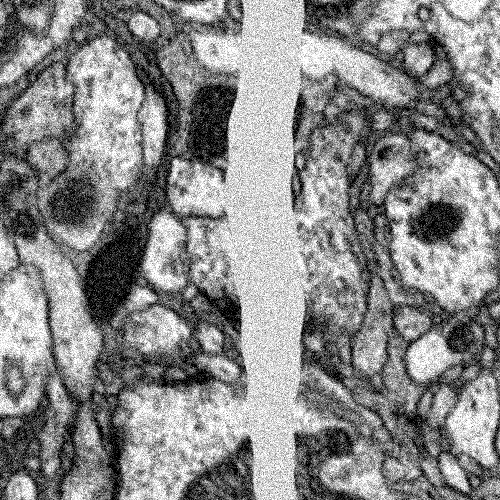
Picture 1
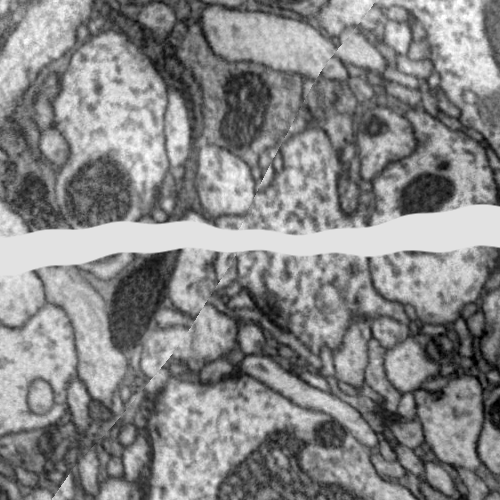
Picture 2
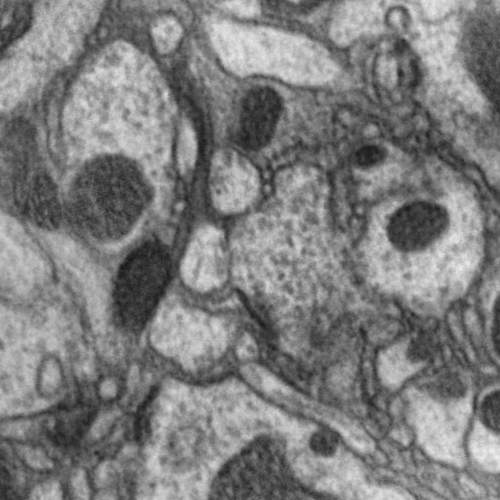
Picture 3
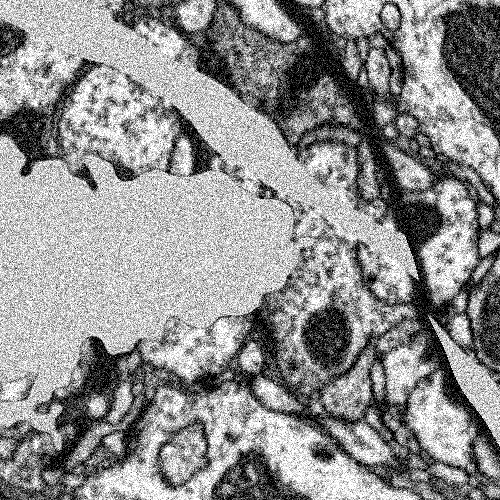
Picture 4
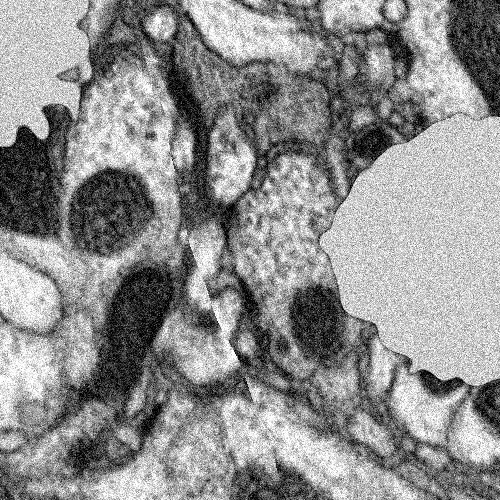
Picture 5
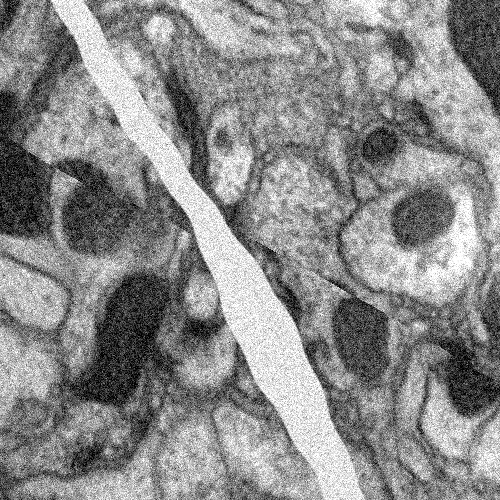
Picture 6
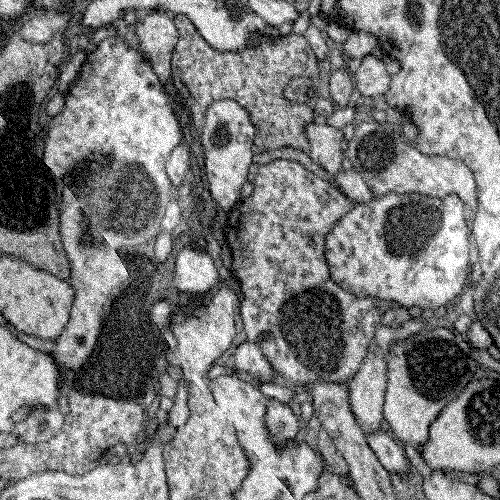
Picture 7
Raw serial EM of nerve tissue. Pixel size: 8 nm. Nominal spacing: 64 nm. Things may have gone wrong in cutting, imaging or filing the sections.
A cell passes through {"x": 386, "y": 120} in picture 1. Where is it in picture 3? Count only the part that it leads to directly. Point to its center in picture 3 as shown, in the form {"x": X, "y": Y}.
{"x": 346, "y": 117}

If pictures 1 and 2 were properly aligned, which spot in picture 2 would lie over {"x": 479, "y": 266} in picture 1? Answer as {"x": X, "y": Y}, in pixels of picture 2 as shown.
{"x": 460, "y": 277}

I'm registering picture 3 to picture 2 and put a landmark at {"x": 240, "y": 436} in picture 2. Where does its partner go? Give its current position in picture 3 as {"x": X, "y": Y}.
{"x": 231, "y": 437}

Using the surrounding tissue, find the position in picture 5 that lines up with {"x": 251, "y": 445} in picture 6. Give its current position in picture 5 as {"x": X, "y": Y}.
{"x": 259, "y": 441}

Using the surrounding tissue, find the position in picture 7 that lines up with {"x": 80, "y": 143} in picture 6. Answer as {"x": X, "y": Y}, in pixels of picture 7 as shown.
{"x": 105, "y": 128}

